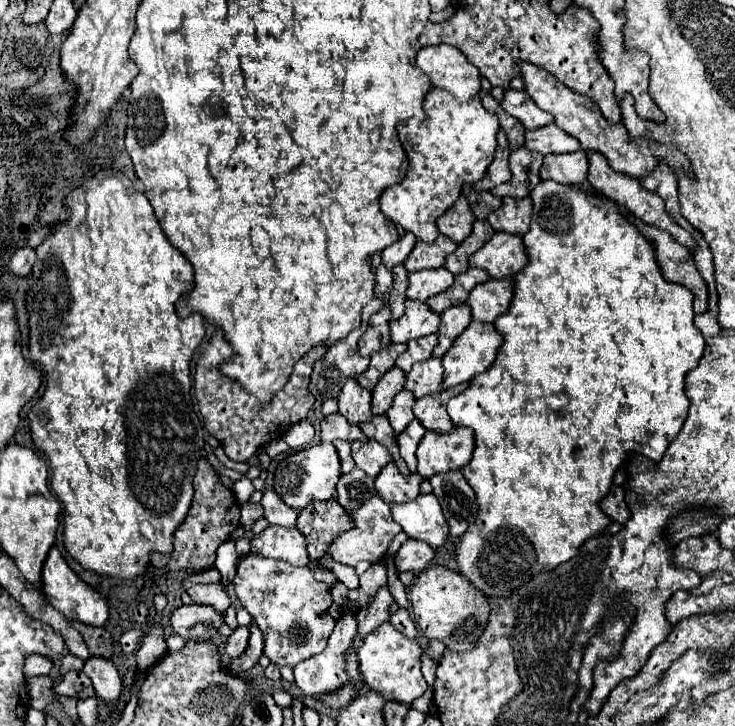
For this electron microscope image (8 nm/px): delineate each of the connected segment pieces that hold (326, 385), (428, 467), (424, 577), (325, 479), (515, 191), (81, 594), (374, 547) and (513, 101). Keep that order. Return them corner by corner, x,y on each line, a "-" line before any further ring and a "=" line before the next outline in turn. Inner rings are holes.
372,299
372,301
362,309
362,325
360,325
360,329
354,329
346,339
340,339
340,341
336,341
334,345
330,345
328,351
326,351
326,357
314,363
314,371
312,371
312,379
310,379
310,393
316,397
316,401
336,399
338,393
340,393
340,389
342,389
342,385
346,383
348,377
354,377
354,375
360,375
362,371
366,371
370,357
358,355
358,339
360,339
360,335
366,331
364,327
368,325
368,319
370,319
374,313
378,313
378,311
382,309
382,305
384,305
382,301
=
454,427
452,433
438,435
438,431
426,431
422,437
416,457
418,473
430,479
434,473
462,469
474,451
474,431
468,427
=
426,567
414,577
410,587
412,613
418,629
426,639
438,639
446,645
446,649
454,653
462,653
474,649
482,631
486,629
490,603
488,599
458,571
450,571
446,567
=
318,443
314,447
286,455
274,473
274,491
282,501
294,509
304,509
312,501
326,501
334,497
336,483
340,479
340,459
332,443
=
518,147
510,153
510,171
512,179
494,187
496,197
526,197
530,191
540,183
538,169
542,167
542,155
536,151
530,151
526,147
=
52,547
48,551
46,561
44,561
44,567
42,567
42,591
44,591
46,599
50,601
50,605
54,609
58,609
60,613
64,613
70,621
80,621
80,623
86,623
86,625
102,627
106,623
106,619
108,619
108,603
106,603
106,599
98,591
94,591
90,585
80,581
80,577
68,567
64,557
60,555
58,547
=
374,495
372,499
362,503
362,507
358,507
358,509
354,507
354,511
348,511
348,517
354,521
354,529
336,537
334,543
328,549
328,553
336,561
340,561
347,566
355,567
360,561
378,563
386,555
386,549
388,549
390,541
394,539
394,535
402,531
402,527
398,527
398,523
394,523
394,519
390,515
390,509
380,499
380,495
=
508,89
504,93
504,99
500,105
506,113
516,117
526,129
538,129
538,127
544,127
546,123
554,121
550,113
538,109
538,105
528,97
526,91

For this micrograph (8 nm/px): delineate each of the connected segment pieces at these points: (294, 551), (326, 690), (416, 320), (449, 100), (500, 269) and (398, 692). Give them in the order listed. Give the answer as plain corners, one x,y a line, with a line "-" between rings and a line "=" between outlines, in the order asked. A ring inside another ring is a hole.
266,527
262,533
252,537
252,553
260,553
270,559
284,559
296,567
310,567
310,557
306,553
306,537
298,527
=
344,611
342,617
336,621
332,635
328,637
326,649
320,655
314,655
314,657
298,663
298,667
294,667
294,681
302,689
302,693
306,693
310,697
330,695
330,693
338,691
338,687
346,687
346,683
350,683
350,677
346,675
346,653
350,651
350,647
356,639
356,633
358,633
356,613
=
406,299
406,313
390,323
392,341
406,343
430,333
436,333
440,325
440,315
434,315
424,301
=
438,45
438,47
422,47
416,55
416,65
430,77
432,89
428,91
424,99
424,111
426,119
418,125
418,121
402,121
398,125
398,137
408,157
408,173
402,183
390,187
384,191
380,199
382,213
390,217
396,225
400,225
404,231
410,231
416,235
416,239
424,243
432,243
438,237
436,219
448,211
448,207
454,205
454,201
462,193
462,185
472,185
480,181
486,175
486,169
494,157
496,151
496,133
500,129
498,119
482,107
480,101
480,79
482,73
468,63
468,59
462,55
462,51
450,47
450,45
=
496,233
480,251
470,257
472,267
480,267
494,279
516,275
528,263
522,235
=
390,621
382,623
372,633
368,633
356,651
364,683
372,691
380,693
384,699
400,701
406,705
410,705
416,697
424,695
424,691
428,689
428,685
420,673
422,653
424,653
422,645
416,639
408,639
406,635
402,635

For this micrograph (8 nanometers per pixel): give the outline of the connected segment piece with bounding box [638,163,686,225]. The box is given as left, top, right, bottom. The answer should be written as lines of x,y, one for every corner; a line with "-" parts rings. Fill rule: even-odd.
660,163
646,179
638,179
642,183
642,187
646,187
648,191
654,191
656,195
660,195
666,203
666,211
680,223
686,225
686,219
680,213
680,203
678,203
678,183
674,173

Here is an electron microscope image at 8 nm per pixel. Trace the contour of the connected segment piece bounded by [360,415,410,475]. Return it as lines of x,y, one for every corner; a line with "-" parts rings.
374,415
370,421
362,423
360,429
366,433
368,439
376,439
380,445
384,445
384,447
390,451
390,455
392,455
396,467
400,469
400,473
404,473
404,475
410,473
408,467
406,467
406,463
404,463
404,459
400,459
396,435
394,435
394,431
392,431
392,427
390,427
388,415

